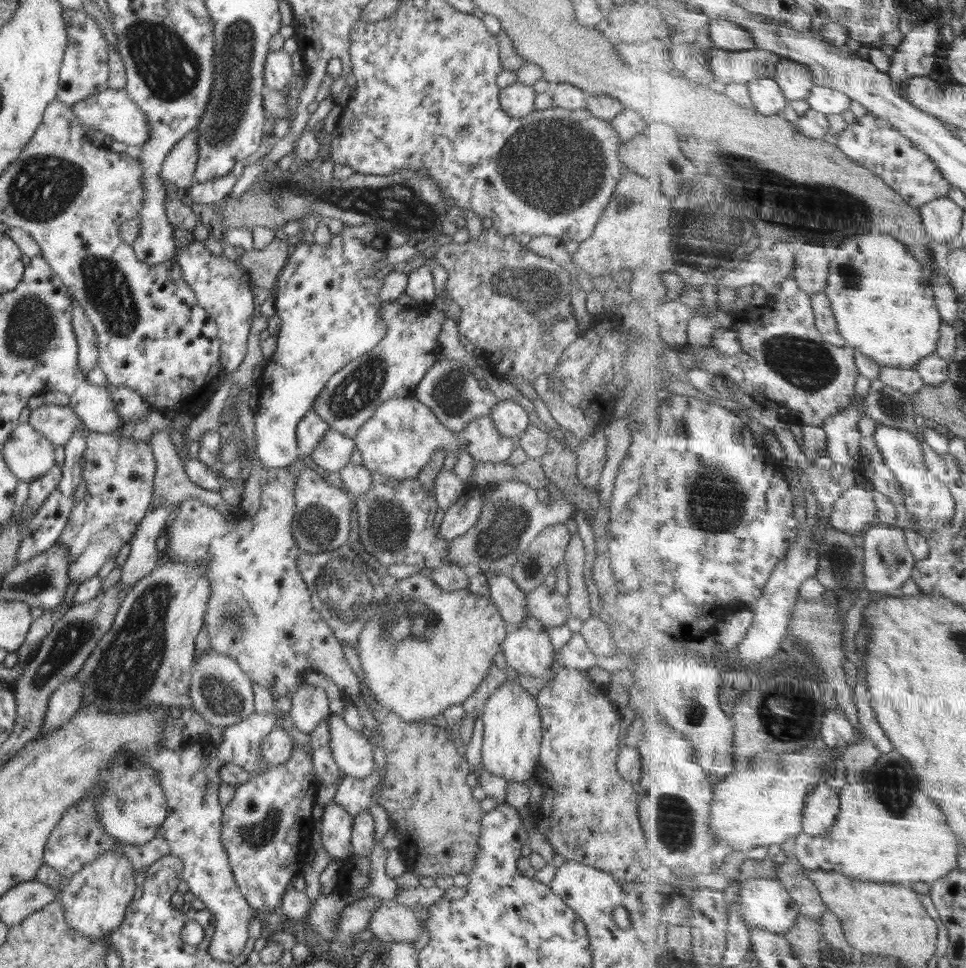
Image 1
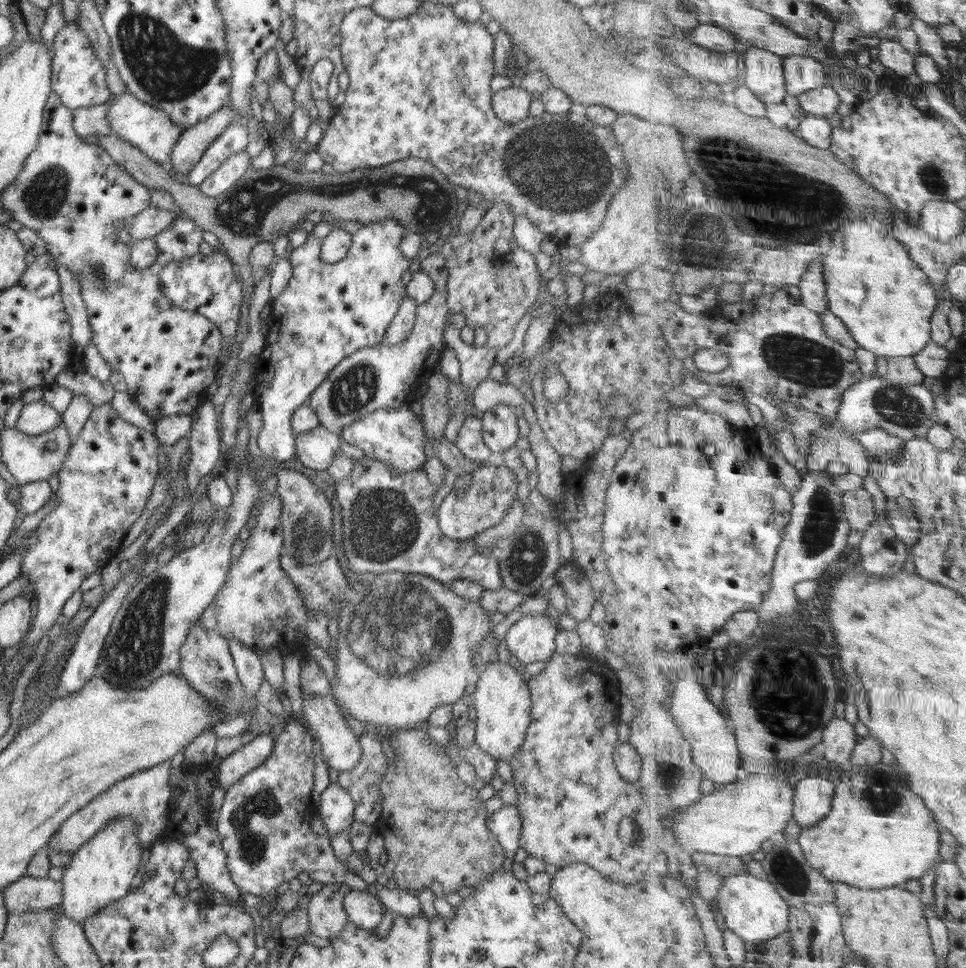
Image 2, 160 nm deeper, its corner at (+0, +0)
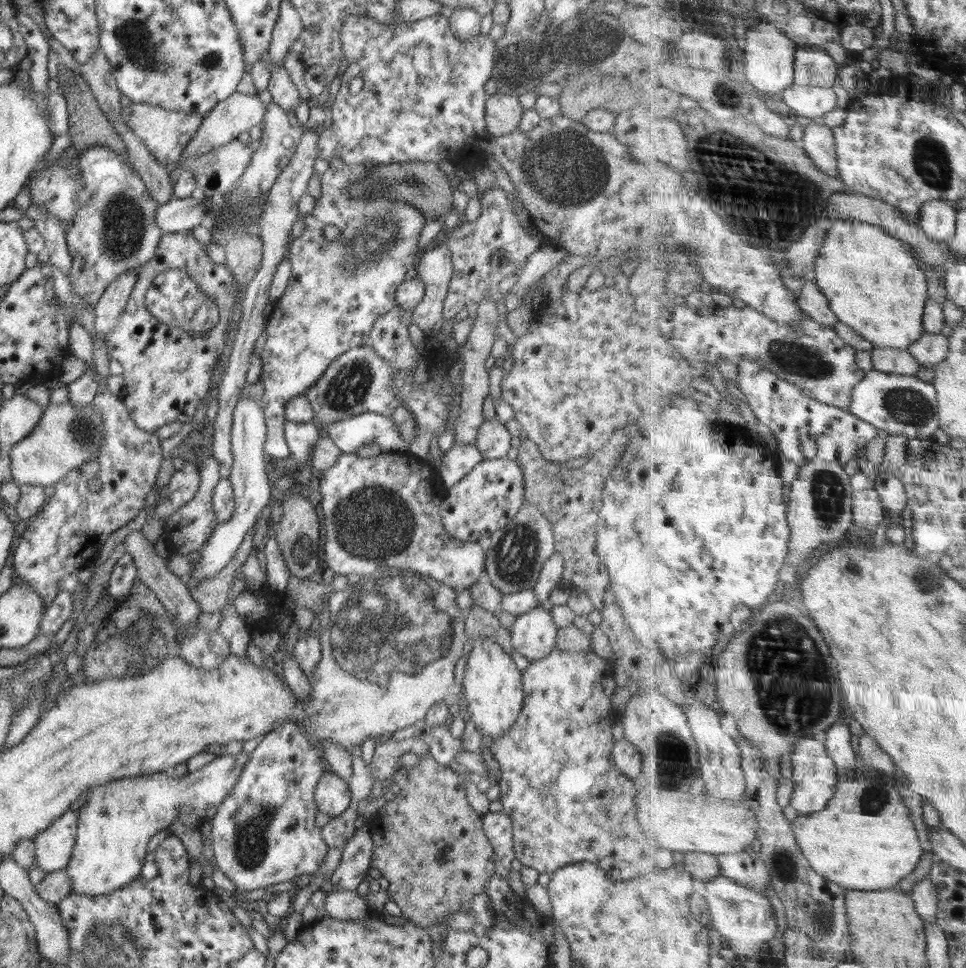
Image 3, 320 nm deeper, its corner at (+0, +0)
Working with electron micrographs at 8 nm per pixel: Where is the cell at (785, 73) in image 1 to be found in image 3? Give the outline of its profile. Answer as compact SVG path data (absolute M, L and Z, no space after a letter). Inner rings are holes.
M799 47L795 83L809 87L837 87L841 84L839 62L820 47Z

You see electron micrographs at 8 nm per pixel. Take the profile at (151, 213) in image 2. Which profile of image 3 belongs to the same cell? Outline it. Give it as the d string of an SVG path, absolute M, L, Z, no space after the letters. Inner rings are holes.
M187 197L184 199L172 198L166 204L156 209L156 224L164 233L173 234L191 230L206 224L207 208L205 200Z

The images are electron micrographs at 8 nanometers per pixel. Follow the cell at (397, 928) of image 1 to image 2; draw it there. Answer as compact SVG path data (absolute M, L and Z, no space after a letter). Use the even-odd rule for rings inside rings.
M350 891L343 898L343 905L348 920L364 930L374 930L383 919L382 901L374 894L364 891Z

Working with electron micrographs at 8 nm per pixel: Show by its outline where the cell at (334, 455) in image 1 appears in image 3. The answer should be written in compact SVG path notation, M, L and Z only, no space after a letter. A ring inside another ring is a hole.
M287 420L284 428L285 439L292 456L307 466L311 461L313 446L320 438L320 426L316 422L297 423Z

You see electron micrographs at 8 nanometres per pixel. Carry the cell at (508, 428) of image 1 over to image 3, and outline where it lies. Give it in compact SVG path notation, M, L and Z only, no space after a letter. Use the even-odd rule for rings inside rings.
M496 416L479 426L474 445L484 459L495 459L506 457L515 443L516 440L509 435L507 428Z

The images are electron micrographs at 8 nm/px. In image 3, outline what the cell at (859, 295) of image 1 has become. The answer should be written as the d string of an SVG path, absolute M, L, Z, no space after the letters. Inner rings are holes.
M840 219L823 250L814 263L817 283L831 300L832 310L839 319L853 326L864 338L872 340L878 347L910 348L927 332L924 319L930 298L929 282L920 260L914 258L911 246L900 237L895 237L880 225L865 223L858 219Z

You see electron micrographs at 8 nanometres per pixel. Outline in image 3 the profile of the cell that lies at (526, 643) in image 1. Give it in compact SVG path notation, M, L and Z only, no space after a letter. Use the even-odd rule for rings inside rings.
M541 606L518 615L510 629L514 651L530 662L544 659L555 650L557 633L553 617Z

